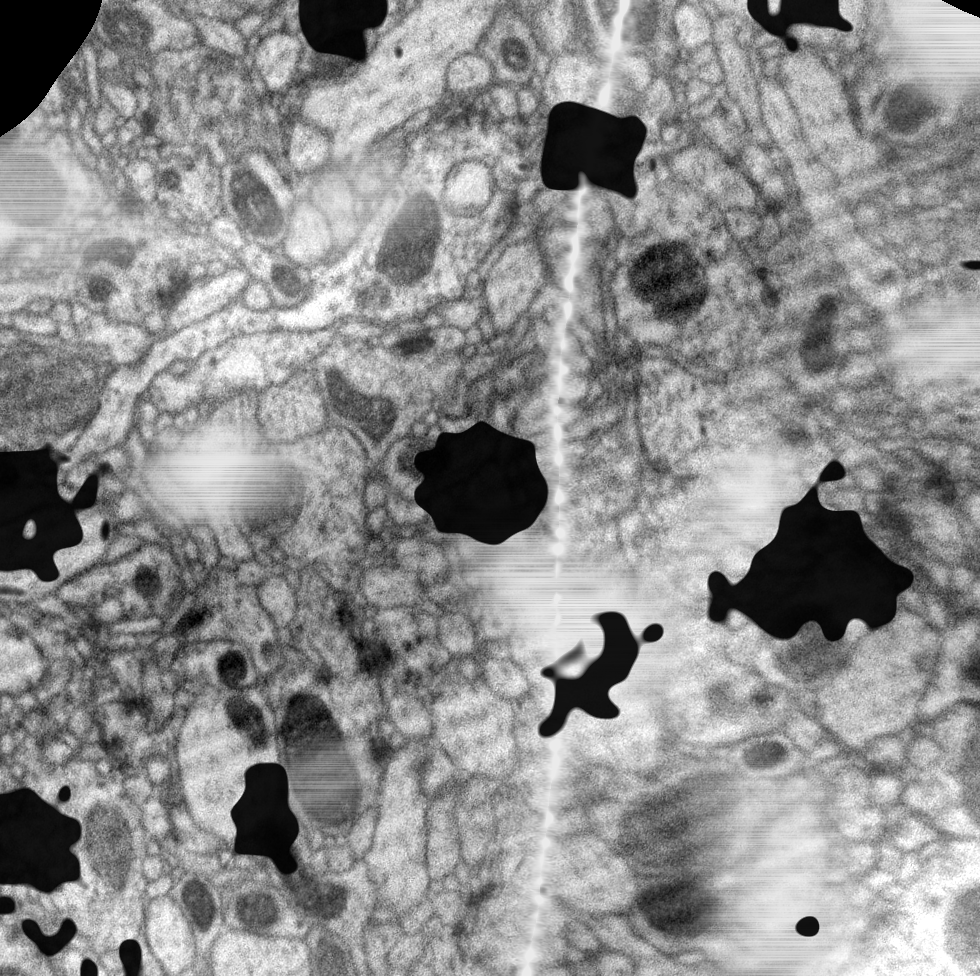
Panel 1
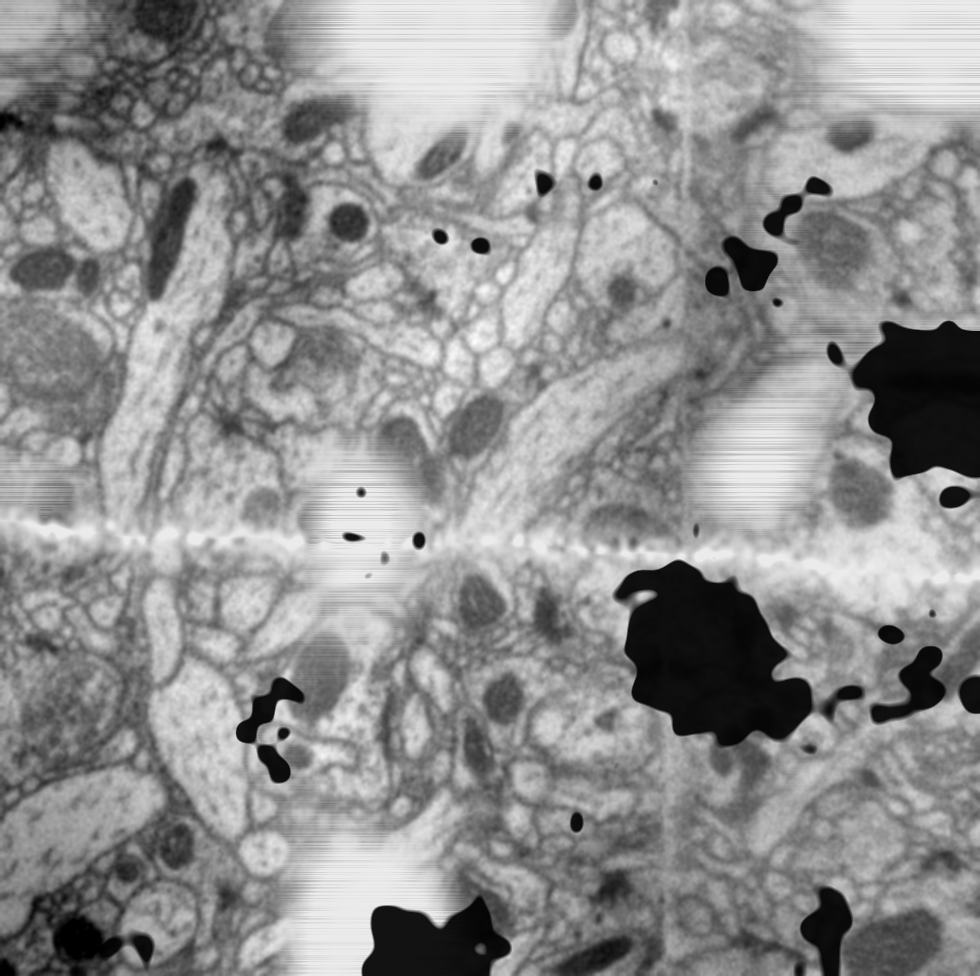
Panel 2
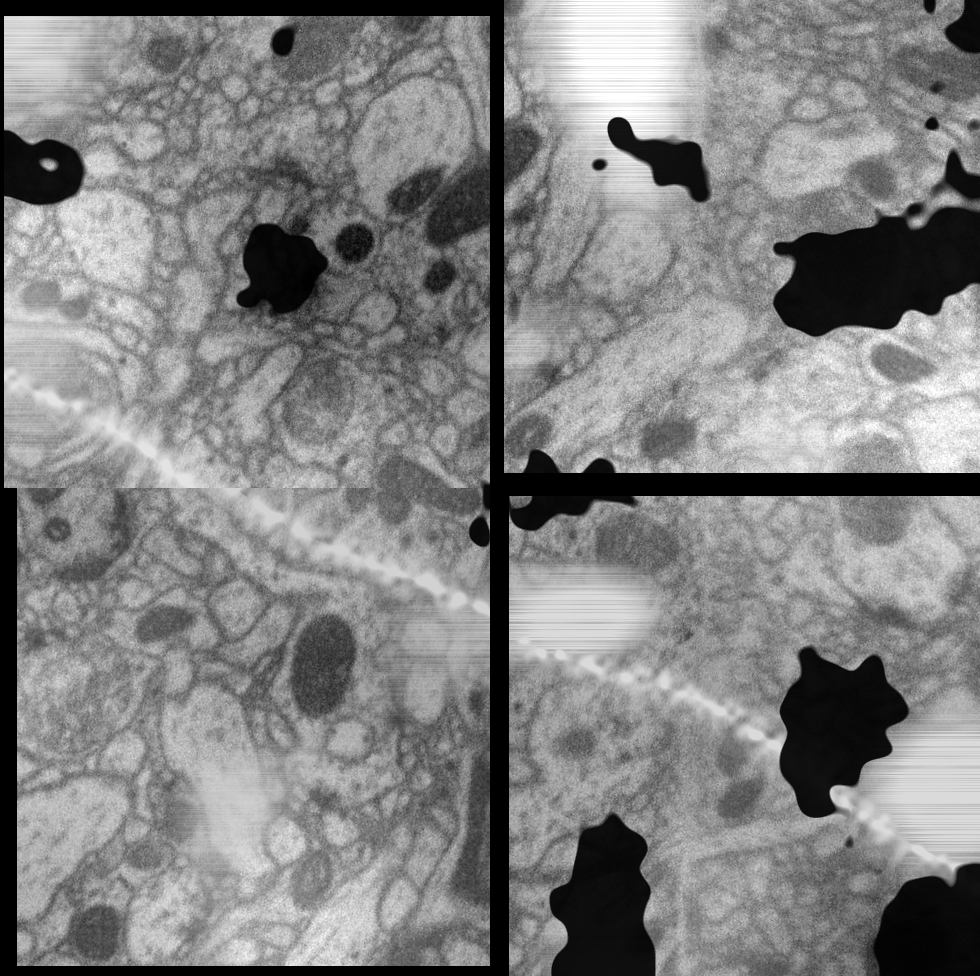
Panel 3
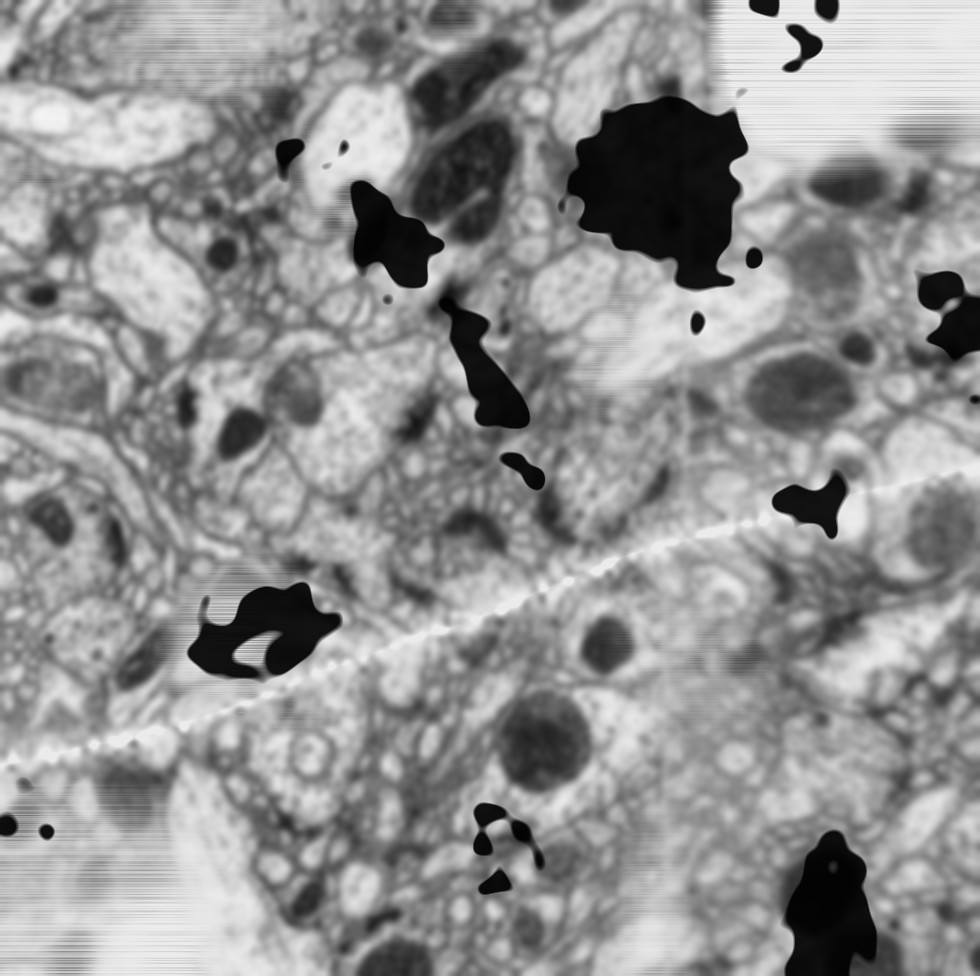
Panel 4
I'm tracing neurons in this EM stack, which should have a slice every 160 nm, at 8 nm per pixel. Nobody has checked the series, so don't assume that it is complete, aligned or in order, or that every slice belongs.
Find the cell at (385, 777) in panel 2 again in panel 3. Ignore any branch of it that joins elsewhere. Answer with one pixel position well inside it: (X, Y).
(326, 671)

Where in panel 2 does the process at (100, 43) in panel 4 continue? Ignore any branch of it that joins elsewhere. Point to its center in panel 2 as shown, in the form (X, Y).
(163, 9)

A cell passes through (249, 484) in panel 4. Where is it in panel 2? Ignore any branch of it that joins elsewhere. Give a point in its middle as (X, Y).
(307, 458)

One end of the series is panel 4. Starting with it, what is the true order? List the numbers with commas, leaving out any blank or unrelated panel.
4, 1, 3, 2

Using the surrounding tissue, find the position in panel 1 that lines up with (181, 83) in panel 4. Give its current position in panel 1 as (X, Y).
(26, 717)

